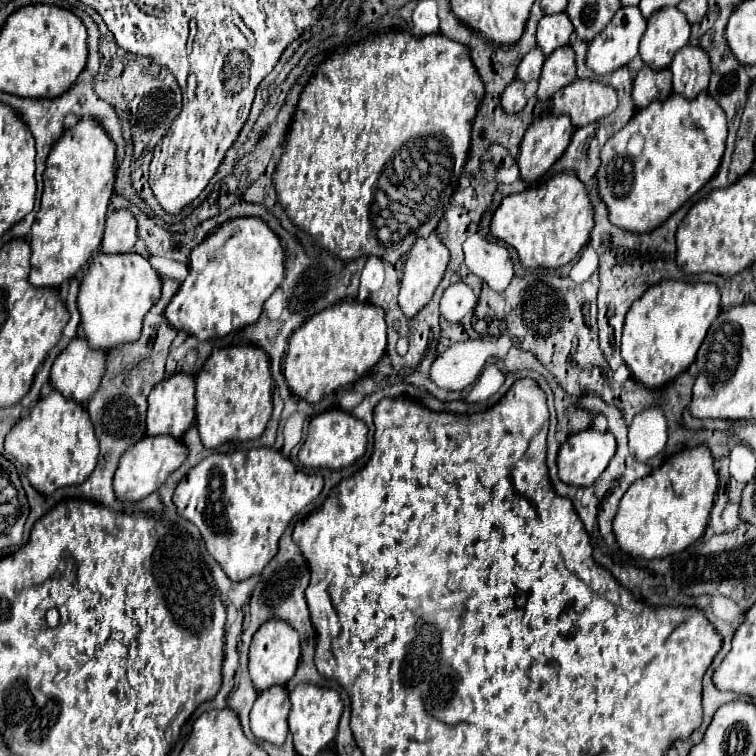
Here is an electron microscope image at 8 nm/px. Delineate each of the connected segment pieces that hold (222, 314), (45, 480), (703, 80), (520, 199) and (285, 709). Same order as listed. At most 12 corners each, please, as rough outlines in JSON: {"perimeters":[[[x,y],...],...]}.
{"perimeters":[[[237,217],[191,253],[165,307],[197,339],[255,323],[285,277],[279,237]],[[57,391],[7,433],[39,493],[81,485],[99,443],[85,407]],[[699,45],[679,49],[671,63],[673,93],[679,93],[683,75],[695,71],[695,97],[709,85],[709,55]],[[573,173],[503,197],[491,233],[525,269],[567,265],[593,209]],[[261,691],[251,709],[257,739],[281,747],[287,739],[289,693]]]}

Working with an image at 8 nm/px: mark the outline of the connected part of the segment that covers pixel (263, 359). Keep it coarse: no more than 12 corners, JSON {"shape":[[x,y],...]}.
{"shape":[[215,349],[195,377],[205,447],[257,439],[271,417],[269,357]]}

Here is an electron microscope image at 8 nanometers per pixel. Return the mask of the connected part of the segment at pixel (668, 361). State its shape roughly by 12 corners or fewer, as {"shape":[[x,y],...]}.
{"shape":[[663,281],[625,317],[621,357],[649,389],[695,361],[713,283]]}

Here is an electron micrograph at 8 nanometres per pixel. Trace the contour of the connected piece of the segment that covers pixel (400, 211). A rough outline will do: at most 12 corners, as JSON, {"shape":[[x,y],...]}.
{"shape":[[441,33],[319,65],[273,173],[315,247],[435,231],[485,89]]}

